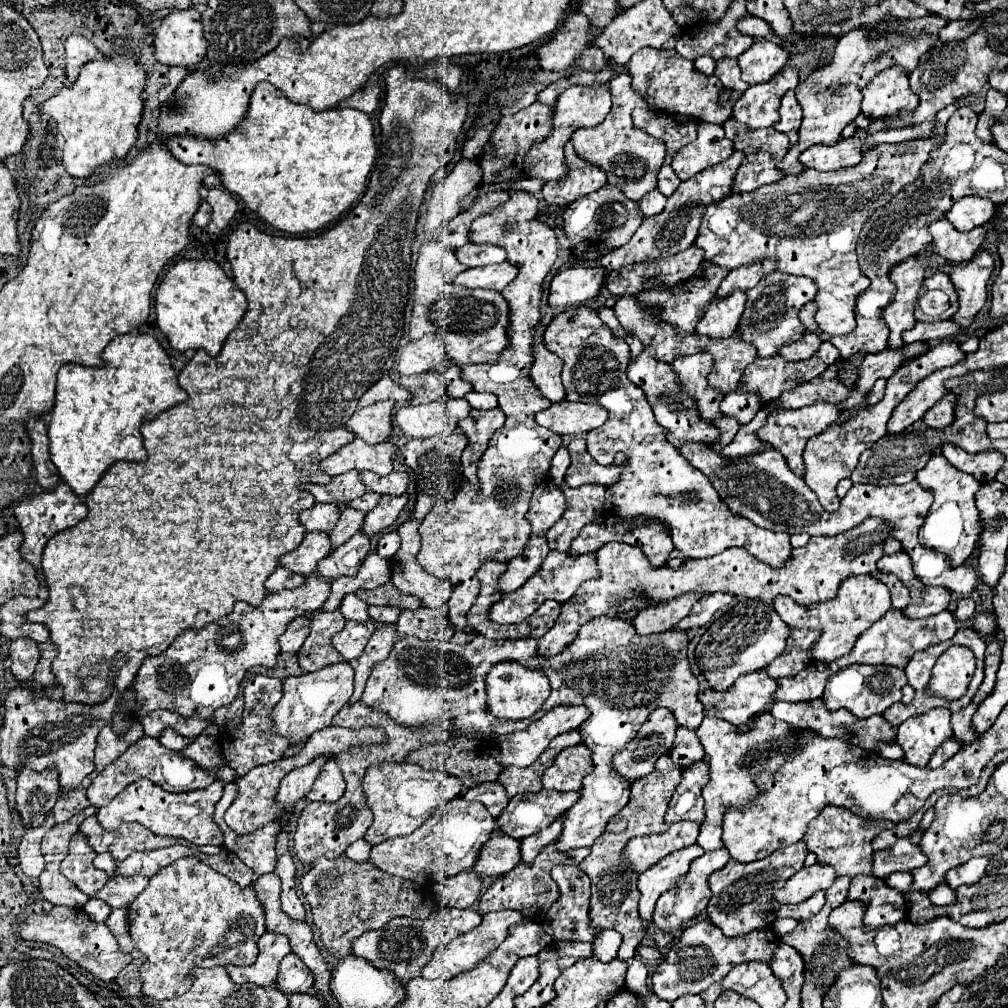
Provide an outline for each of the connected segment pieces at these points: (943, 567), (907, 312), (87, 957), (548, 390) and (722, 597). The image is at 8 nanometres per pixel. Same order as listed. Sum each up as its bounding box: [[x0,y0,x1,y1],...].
[[678,442,980,594],[884,256,928,348],[20,906,132,982],[530,336,566,402],[676,592,734,630]]

